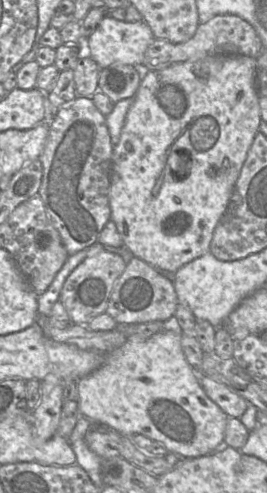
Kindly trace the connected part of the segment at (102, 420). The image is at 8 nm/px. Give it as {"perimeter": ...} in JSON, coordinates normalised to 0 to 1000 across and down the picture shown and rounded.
{"perimeter":[[[640,651],[640,667],[551,690],[476,690],[453,704],[390,716],[386,738],[292,771],[296,832],[348,858],[491,884],[532,880],[603,897],[670,927],[745,927],[835,905],[858,844],[764,793],[749,763],[700,734],[678,702],[682,671]]]}

